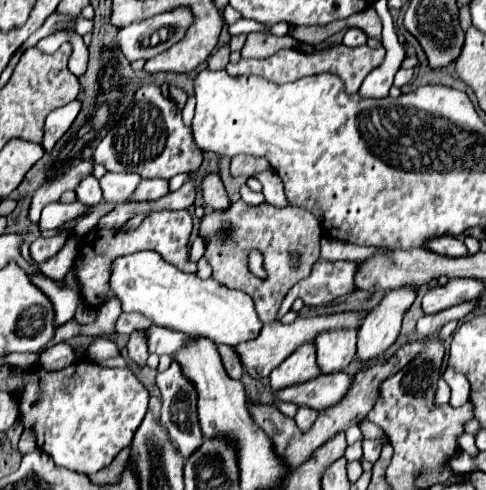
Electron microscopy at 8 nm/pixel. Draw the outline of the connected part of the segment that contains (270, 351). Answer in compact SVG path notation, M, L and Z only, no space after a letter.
M342 311L342 313L320 315L320 317L298 317L290 325L284 325L284 323L276 321L276 323L264 325L256 339L250 339L250 341L244 341L244 343L236 345L236 351L238 351L240 359L242 359L244 369L252 377L260 379L260 377L270 375L274 371L274 367L280 365L288 355L292 355L292 351L296 351L300 345L314 341L316 335L320 335L324 331L334 331L334 329L356 329L356 327L360 327L360 323L364 321L366 315L368 315L366 311Z

